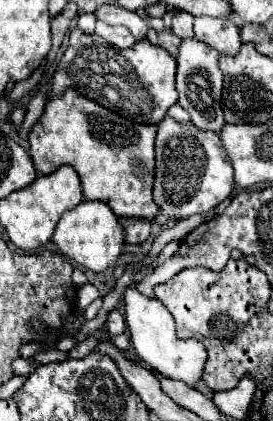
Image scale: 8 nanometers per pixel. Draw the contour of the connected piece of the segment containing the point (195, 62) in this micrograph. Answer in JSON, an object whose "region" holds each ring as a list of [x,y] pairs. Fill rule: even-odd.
{"region":[[[191,38],[183,40],[179,46],[177,56],[177,92],[179,92],[179,104],[191,114],[191,122],[201,130],[219,132],[225,124],[223,112],[221,112],[221,88],[223,88],[223,74],[219,70],[219,54],[211,50],[207,44]]]}

